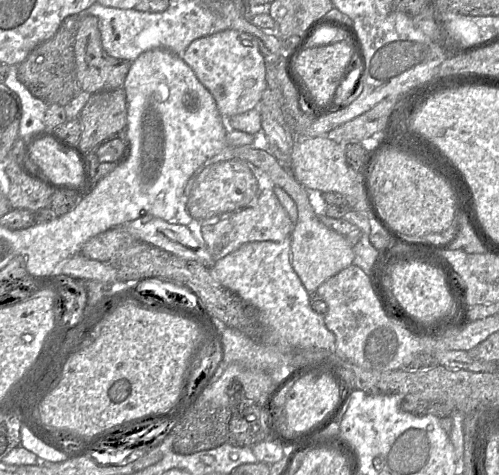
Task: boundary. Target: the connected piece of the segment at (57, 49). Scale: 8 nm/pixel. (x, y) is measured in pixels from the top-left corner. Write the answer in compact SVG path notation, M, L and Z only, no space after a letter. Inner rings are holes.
M81 16L67 17L55 35L38 45L17 65L17 79L36 98L46 104L67 105L82 91L76 74L74 43Z

